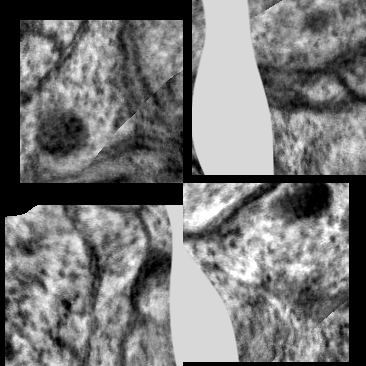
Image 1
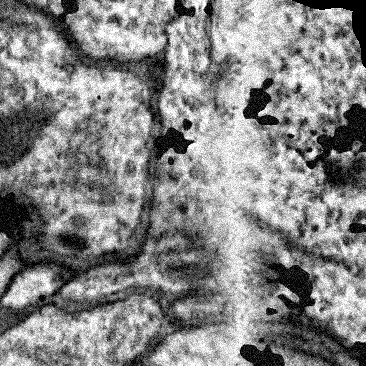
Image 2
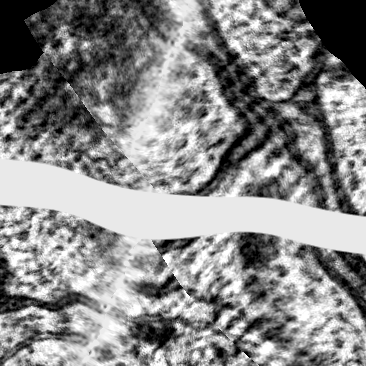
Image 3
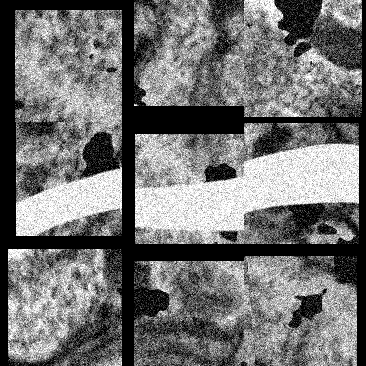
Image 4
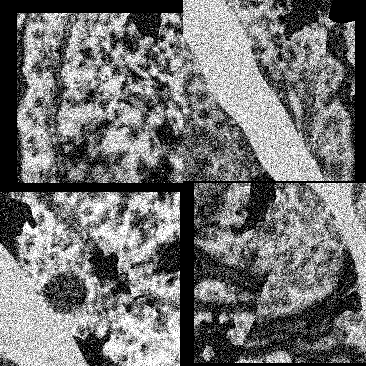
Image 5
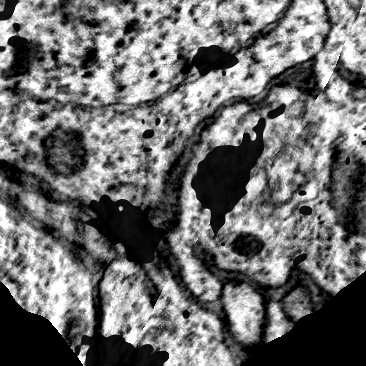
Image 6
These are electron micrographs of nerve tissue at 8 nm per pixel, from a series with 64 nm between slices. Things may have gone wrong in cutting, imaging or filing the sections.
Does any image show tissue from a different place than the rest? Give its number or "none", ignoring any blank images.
none

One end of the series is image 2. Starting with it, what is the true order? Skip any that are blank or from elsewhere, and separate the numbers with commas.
2, 4, 6, 1, 5, 3

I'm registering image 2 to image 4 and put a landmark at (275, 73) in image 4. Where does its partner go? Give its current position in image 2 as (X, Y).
(77, 169)

